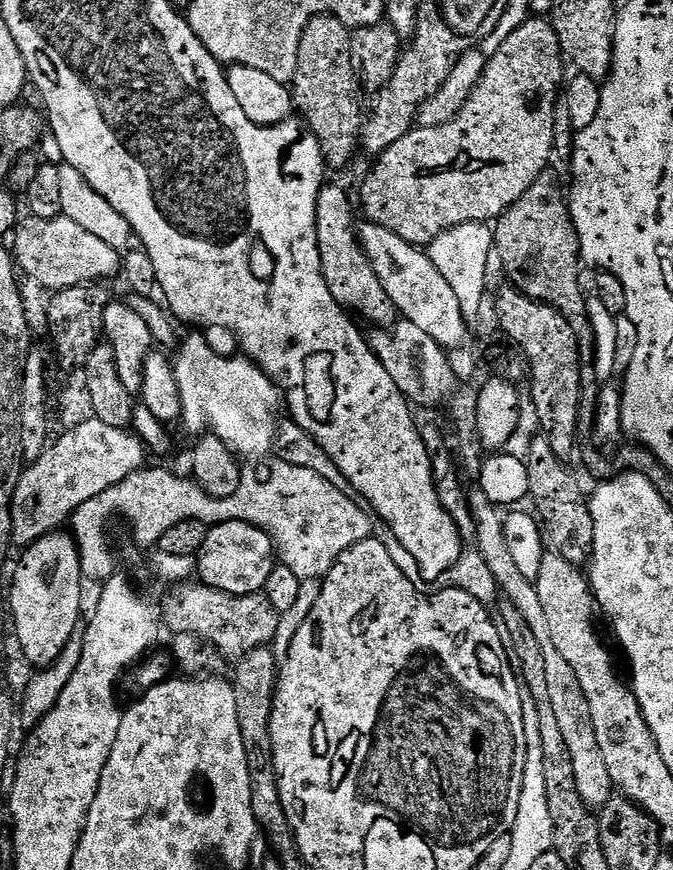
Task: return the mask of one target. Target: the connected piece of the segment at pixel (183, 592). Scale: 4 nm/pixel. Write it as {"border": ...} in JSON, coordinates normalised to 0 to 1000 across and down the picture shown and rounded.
{"border":[[[302,669],[269,670],[257,675],[250,691],[241,699],[241,713],[262,726],[282,728],[290,734],[303,736],[321,745],[328,755],[340,754],[345,761],[355,760],[368,753],[403,741],[413,725],[418,705],[407,701],[398,686],[391,683],[373,685],[343,685],[339,680],[327,680],[312,676]]]}

